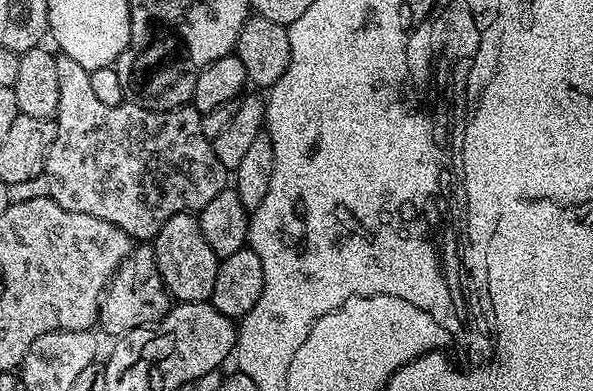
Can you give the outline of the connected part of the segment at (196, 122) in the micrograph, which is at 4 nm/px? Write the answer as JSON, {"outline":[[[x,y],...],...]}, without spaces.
{"outline":[[[58,53],[55,69],[59,79],[59,108],[55,119],[55,140],[47,152],[45,175],[49,197],[71,212],[87,212],[99,216],[107,224],[115,224],[134,240],[152,240],[176,214],[199,212],[219,192],[230,185],[231,174],[219,164],[213,143],[203,136],[202,114],[192,104],[174,110],[149,110],[144,104],[132,106],[129,100],[119,106],[102,104],[91,89],[89,71],[71,60],[71,56]]]}

